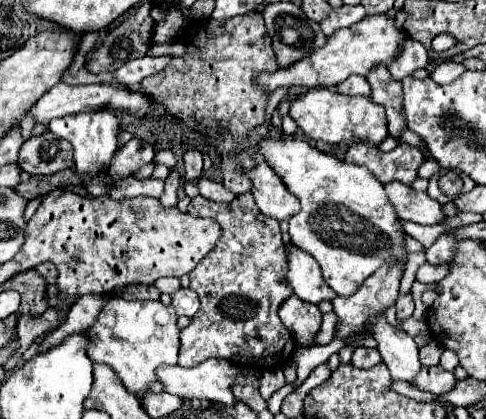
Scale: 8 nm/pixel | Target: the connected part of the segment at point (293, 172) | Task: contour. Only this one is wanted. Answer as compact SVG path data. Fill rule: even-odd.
M294 137L284 141L260 141L260 153L302 203L300 213L290 219L288 233L292 243L318 261L326 283L336 295L354 295L364 279L382 267L382 263L404 265L402 221L384 185L366 167L338 161Z

